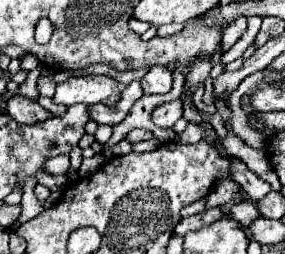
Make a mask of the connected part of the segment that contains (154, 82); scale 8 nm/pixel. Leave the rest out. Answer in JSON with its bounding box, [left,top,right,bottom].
[140,67,172,95]

